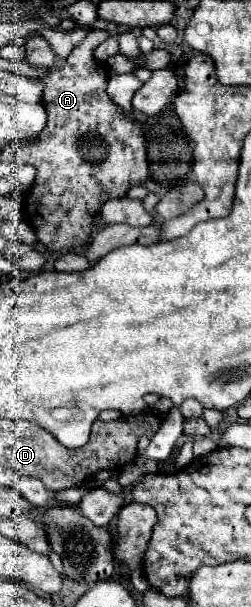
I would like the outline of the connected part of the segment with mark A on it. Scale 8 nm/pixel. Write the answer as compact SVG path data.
M92 29L92 31L88 33L88 37L84 39L84 43L80 43L78 47L75 47L66 59L58 57L47 41L40 35L34 35L34 37L30 37L30 39L26 41L26 61L34 67L44 66L48 67L50 70L50 75L46 75L46 77L40 77L40 79L38 79L38 81L42 81L42 83L44 83L44 91L46 91L46 93L44 93L44 107L46 107L46 113L48 113L48 127L40 133L40 141L38 141L38 143L28 145L28 149L26 149L26 151L28 151L28 155L30 155L30 165L36 169L36 179L34 179L34 185L32 185L32 189L30 189L30 193L32 193L34 201L36 201L36 207L34 207L34 219L30 219L30 225L34 227L34 231L36 231L36 235L38 235L38 241L40 241L40 243L44 243L48 251L72 251L72 249L78 249L78 247L86 245L86 243L88 243L88 239L90 239L90 233L92 233L92 223L94 223L94 217L100 213L100 207L102 207L108 199L124 197L124 195L128 193L128 189L130 189L130 187L134 187L134 185L142 185L142 181L146 181L146 179L148 179L146 141L144 141L142 129L140 129L140 125L138 125L136 121L126 119L126 117L122 115L120 107L118 107L118 105L114 105L114 103L110 101L110 97L108 97L108 93L106 93L106 81L108 81L108 77L106 77L104 69L96 63L94 55L92 55L92 53L94 53L94 49L96 49L96 47L98 47L98 45L100 45L106 37L108 37L108 31L102 31L102 29Z

